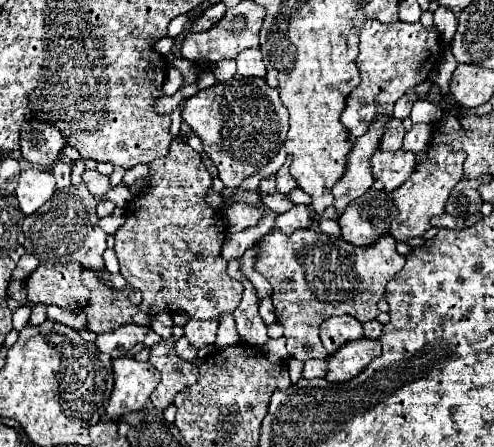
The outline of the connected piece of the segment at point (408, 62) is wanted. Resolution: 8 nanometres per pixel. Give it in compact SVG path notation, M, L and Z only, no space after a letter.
M366 20L360 28L358 54L358 70L362 82L348 94L346 108L340 116L340 122L348 130L348 134L352 138L362 136L376 118L380 118L384 112L392 112L396 100L402 98L406 90L426 82L438 62L440 50L442 46L436 26L428 30L420 22L380 24L378 20Z

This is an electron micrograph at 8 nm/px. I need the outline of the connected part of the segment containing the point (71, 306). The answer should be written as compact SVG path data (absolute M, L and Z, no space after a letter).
M42 262L26 280L32 304L54 304L64 310L82 310L88 304L88 288L80 282L78 262Z

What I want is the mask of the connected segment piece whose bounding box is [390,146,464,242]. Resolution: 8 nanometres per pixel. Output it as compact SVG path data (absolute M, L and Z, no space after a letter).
M438 146L436 150L430 150L428 154L430 154L430 158L426 158L420 166L416 166L414 174L400 188L396 188L392 192L394 204L398 208L398 216L394 218L394 222L390 226L390 234L398 242L408 242L410 238L422 236L426 230L430 230L432 228L430 218L444 212L444 204L446 204L452 188L462 178L464 154L452 152L446 146Z

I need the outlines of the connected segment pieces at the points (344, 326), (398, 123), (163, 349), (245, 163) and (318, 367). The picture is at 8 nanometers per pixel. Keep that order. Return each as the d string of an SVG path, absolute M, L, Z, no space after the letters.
M330 316L320 324L320 338L330 354L334 354L342 344L362 336L362 324L352 316Z
M388 118L388 122L384 124L384 134L380 138L380 150L390 150L390 152L400 150L404 134L406 134L406 130L402 126L402 120Z
M162 340L160 344L154 344L150 348L150 362L160 370L162 380L152 392L150 400L158 410L166 410L174 396L188 386L192 386L198 380L198 366L192 362L186 362L176 356L174 352L174 340Z
M234 76L228 82L198 90L186 100L182 118L202 140L204 152L228 188L238 188L246 178L260 172L278 154L288 132L288 112L280 102L280 92L268 86L264 78Z
M308 360L304 362L304 378L324 378L326 376L326 360Z

